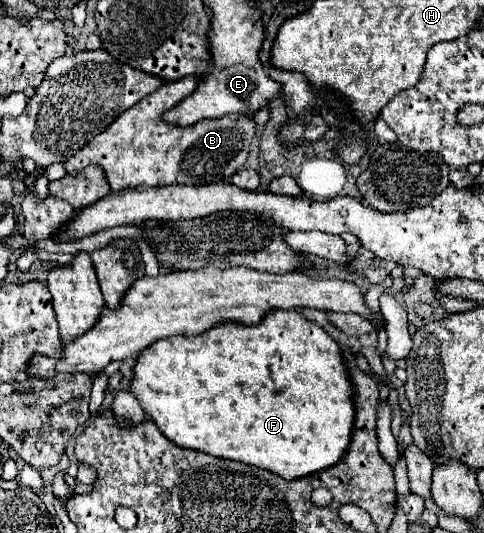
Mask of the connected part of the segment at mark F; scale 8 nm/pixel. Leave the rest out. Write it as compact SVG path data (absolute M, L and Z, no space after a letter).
M294 308L272 310L256 326L246 326L246 324L240 324L240 322L222 322L222 324L216 324L216 326L208 328L206 332L202 332L198 336L170 336L170 338L162 338L162 340L152 342L148 348L144 348L138 354L132 384L130 384L130 392L138 398L146 416L152 418L156 422L156 426L160 428L160 432L168 440L172 440L174 444L190 448L190 450L200 450L200 452L206 452L206 454L212 454L212 456L218 456L218 458L230 458L230 460L238 460L238 462L258 466L258 468L266 468L266 470L278 474L284 480L302 478L306 474L314 474L314 472L320 472L320 470L336 464L350 444L350 432L352 432L352 424L354 424L352 384L350 384L348 372L342 364L340 346L318 324L306 320Z

